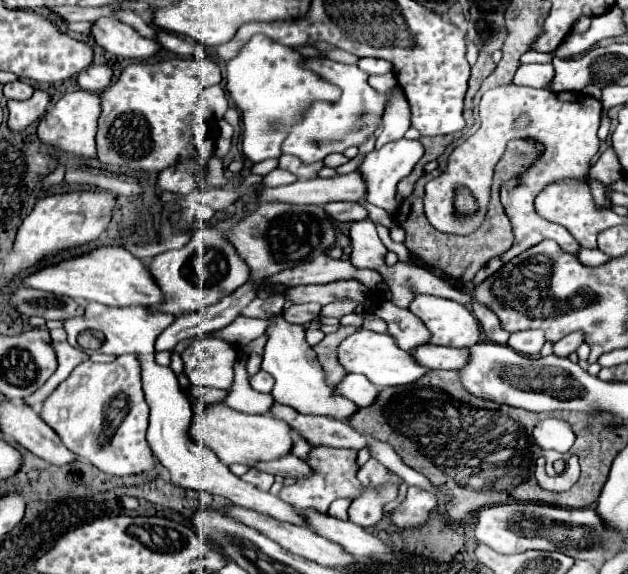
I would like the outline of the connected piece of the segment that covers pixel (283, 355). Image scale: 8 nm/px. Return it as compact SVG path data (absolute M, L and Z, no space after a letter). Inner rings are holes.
M274 314L270 320L270 326L266 328L266 346L264 346L264 360L262 370L272 374L276 384L272 390L272 396L278 404L286 404L296 408L302 414L326 414L340 420L346 420L350 414L358 410L354 402L350 402L344 396L334 394L334 388L330 388L324 380L324 372L318 364L318 358L314 350L304 340L304 326L290 324L282 318L282 314Z

